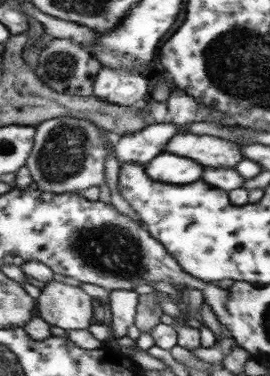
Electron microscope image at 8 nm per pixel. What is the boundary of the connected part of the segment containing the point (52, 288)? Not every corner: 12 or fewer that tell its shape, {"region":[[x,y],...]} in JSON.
{"region":[[47,282],[41,317],[53,326],[89,329],[95,301],[80,286]]}

